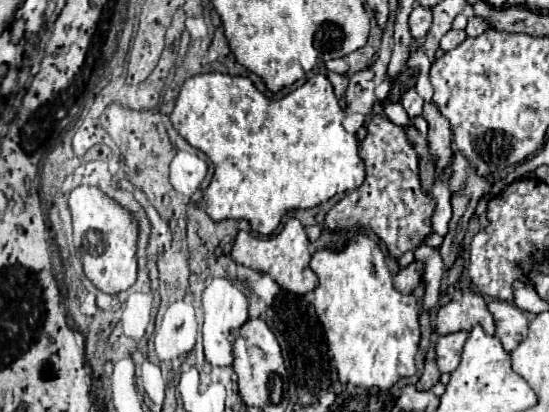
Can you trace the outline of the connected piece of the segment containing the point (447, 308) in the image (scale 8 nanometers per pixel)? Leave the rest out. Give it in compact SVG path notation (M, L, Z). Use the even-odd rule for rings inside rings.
M462 291L448 305L444 305L436 315L436 331L442 335L468 331L474 325L482 325L488 335L494 335L494 319L486 307L482 295L472 291Z

